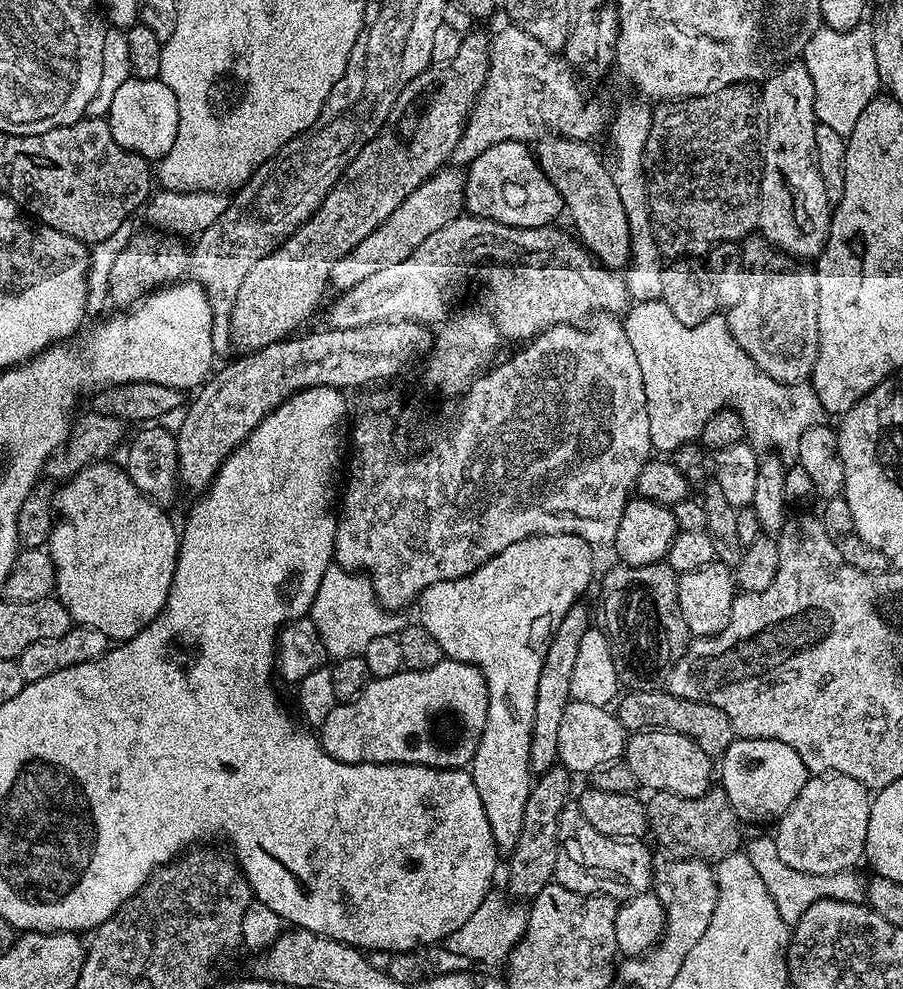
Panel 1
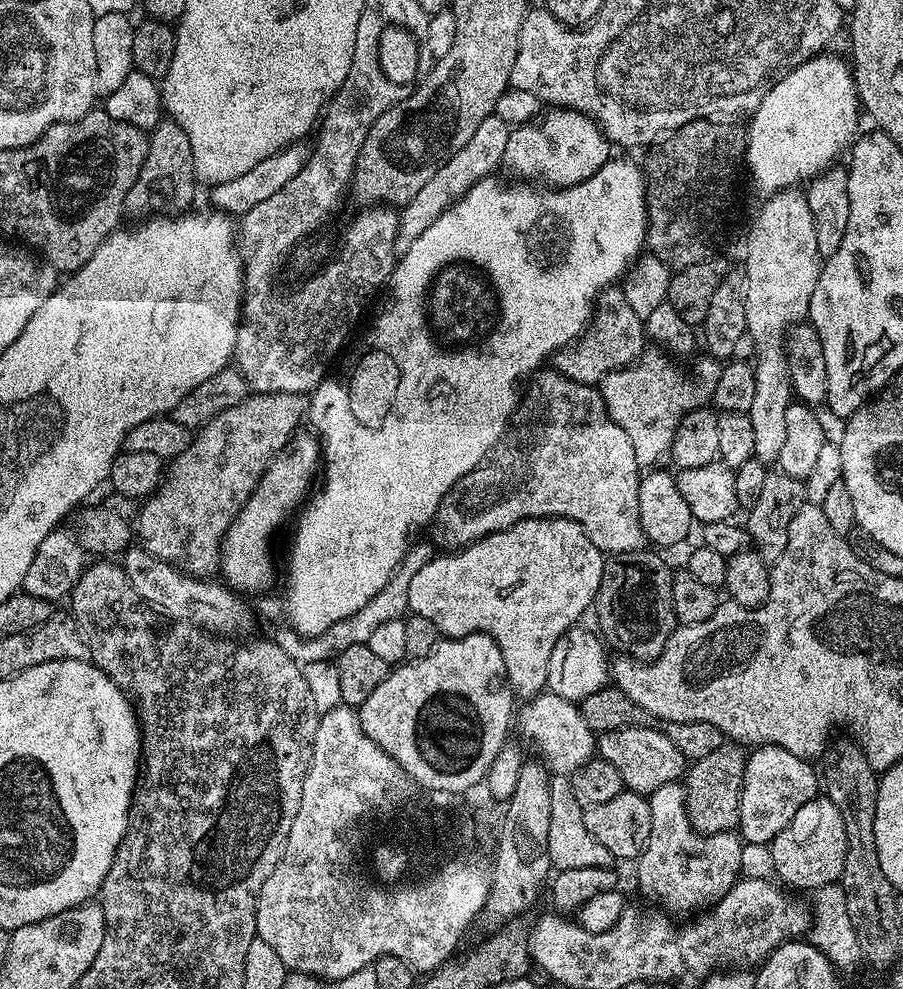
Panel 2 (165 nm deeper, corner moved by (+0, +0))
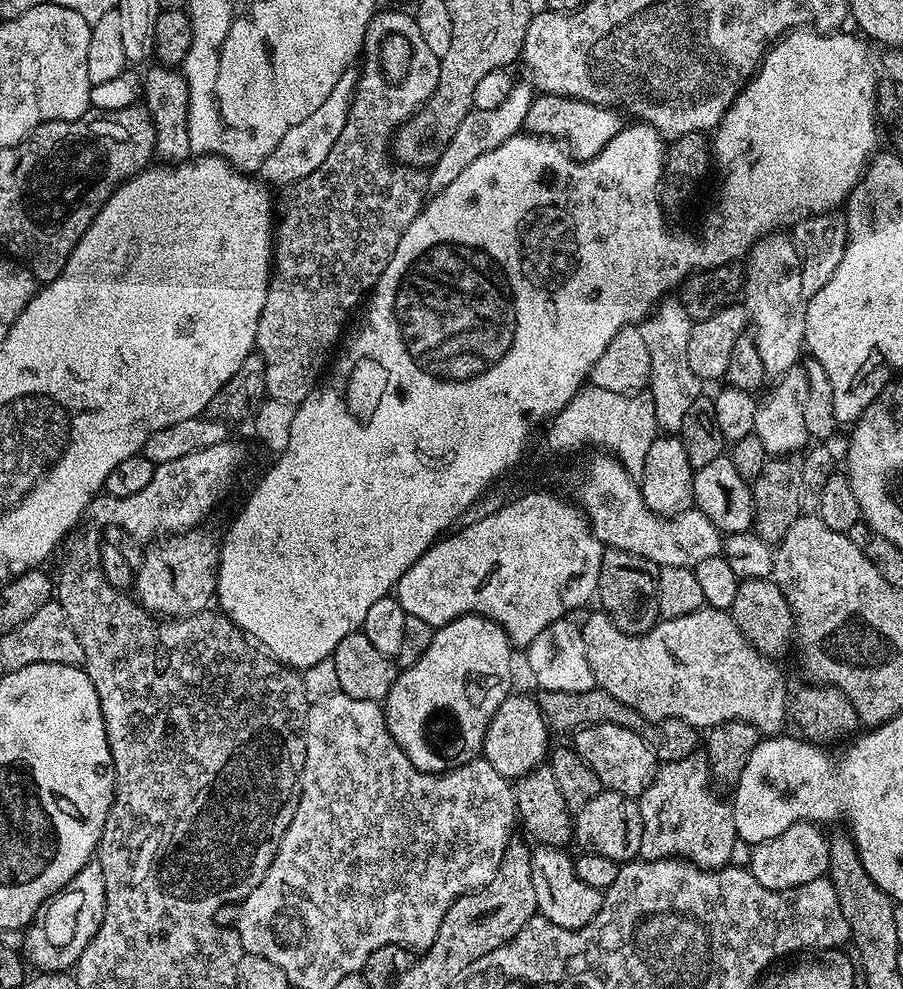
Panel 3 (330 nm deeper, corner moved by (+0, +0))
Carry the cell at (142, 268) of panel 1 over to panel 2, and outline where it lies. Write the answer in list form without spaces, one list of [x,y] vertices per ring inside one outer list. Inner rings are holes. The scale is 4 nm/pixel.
[[[161,119],[148,136],[146,162],[142,162],[142,170],[134,186],[130,186],[130,194],[126,194],[125,209],[140,216],[136,218],[144,218],[149,214],[183,214],[193,207],[196,187],[194,150],[190,150],[190,138],[186,138],[186,130],[182,130],[182,126],[178,126],[174,119]]]

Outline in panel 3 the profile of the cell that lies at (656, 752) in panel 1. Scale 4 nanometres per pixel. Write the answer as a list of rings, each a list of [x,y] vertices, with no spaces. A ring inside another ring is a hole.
[[[592,724],[588,728],[579,729],[574,739],[576,753],[582,762],[586,762],[586,766],[590,766],[590,770],[594,770],[594,774],[598,774],[601,785],[607,791],[639,798],[650,786],[650,782],[654,782],[657,758],[652,748],[634,730],[613,724]]]

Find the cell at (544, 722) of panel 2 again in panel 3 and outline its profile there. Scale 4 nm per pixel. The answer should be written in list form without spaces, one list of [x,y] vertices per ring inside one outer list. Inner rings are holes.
[[[509,694],[498,706],[484,739],[483,759],[498,770],[506,778],[519,778],[528,773],[531,768],[539,768],[545,763],[550,752],[548,735],[550,729],[544,713],[540,711],[539,703],[528,696]]]

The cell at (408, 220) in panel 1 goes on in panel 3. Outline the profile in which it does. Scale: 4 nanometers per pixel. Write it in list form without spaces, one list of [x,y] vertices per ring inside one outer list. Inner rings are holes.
[[[517,79],[512,85],[510,94],[506,94],[506,98],[502,98],[502,102],[494,106],[494,110],[473,108],[468,112],[466,118],[462,118],[462,126],[454,130],[454,138],[450,138],[446,150],[442,150],[436,163],[431,165],[428,172],[429,189],[433,193],[441,192],[446,186],[450,186],[450,182],[454,182],[454,178],[458,178],[458,174],[462,174],[462,170],[466,170],[466,166],[470,166],[470,162],[474,162],[474,158],[482,158],[482,154],[502,146],[502,142],[517,135],[524,128],[526,114],[530,114],[533,99],[534,85],[531,79]]]

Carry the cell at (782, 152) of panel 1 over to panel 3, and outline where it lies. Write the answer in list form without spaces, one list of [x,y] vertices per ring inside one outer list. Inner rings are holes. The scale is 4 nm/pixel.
[[[787,235],[766,236],[749,250],[742,303],[748,309],[751,327],[756,327],[754,335],[758,354],[762,357],[762,366],[766,366],[768,377],[779,378],[797,367],[801,359],[800,348],[802,352],[805,347],[806,297],[802,290],[800,255]]]

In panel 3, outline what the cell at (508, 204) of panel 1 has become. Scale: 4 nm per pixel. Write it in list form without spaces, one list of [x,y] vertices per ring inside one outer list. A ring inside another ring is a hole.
[[[540,94],[532,101],[530,114],[526,114],[524,128],[533,136],[545,138],[565,136],[571,155],[578,160],[589,160],[599,154],[606,146],[606,142],[610,142],[610,138],[614,138],[626,127],[626,120],[620,116],[623,115],[617,109],[604,108],[601,104],[591,104],[569,96]]]

